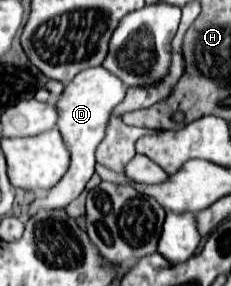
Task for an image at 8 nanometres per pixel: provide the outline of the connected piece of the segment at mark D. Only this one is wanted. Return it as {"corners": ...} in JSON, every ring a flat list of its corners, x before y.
{"corners":[[104,67,84,69,64,87,60,99,56,101,56,109,58,109,56,125,60,129,64,145,70,151,70,167,68,167,66,175,62,177,62,181,58,181,58,185,54,185,46,197,34,199,30,203,28,215,36,215,40,209,64,209,68,203,72,203,84,191,88,179,94,175,96,145,102,141,108,117,124,93,126,93,126,87,122,85,122,81,118,81,118,77,114,77]]}

